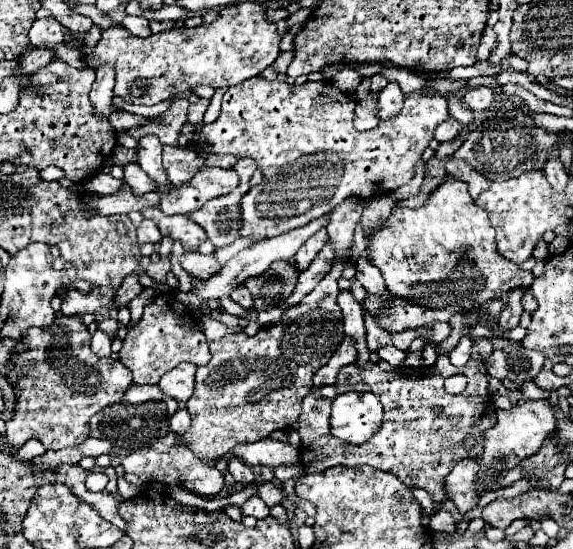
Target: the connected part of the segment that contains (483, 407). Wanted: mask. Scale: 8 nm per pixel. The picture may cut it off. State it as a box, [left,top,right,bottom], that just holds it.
[298,352,496,506]

